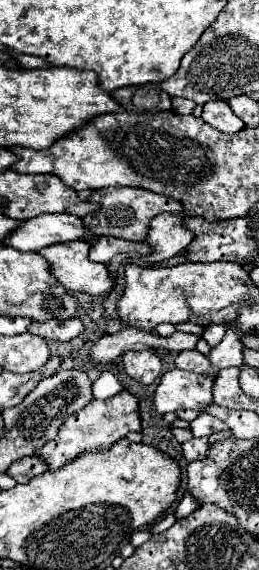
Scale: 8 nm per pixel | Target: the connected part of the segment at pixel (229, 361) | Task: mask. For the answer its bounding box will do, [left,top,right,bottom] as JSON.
[205,330,243,378]

